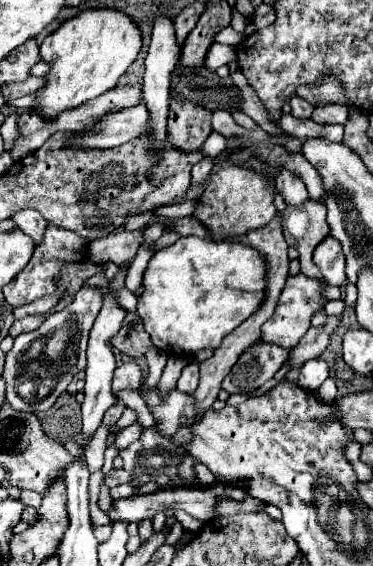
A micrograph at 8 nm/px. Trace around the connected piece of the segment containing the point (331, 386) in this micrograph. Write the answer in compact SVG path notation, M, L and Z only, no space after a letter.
M327 379L319 389L317 389L317 397L323 401L323 403L331 403L337 395L337 385L335 385L335 379Z

